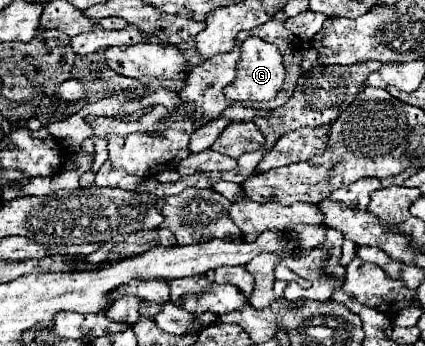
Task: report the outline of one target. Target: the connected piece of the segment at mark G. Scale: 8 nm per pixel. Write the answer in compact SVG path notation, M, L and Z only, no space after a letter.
M253 36L241 44L237 78L223 88L223 94L225 98L235 102L267 102L283 88L283 78L285 78L285 68L283 68L283 58L279 48L275 44L269 44Z

